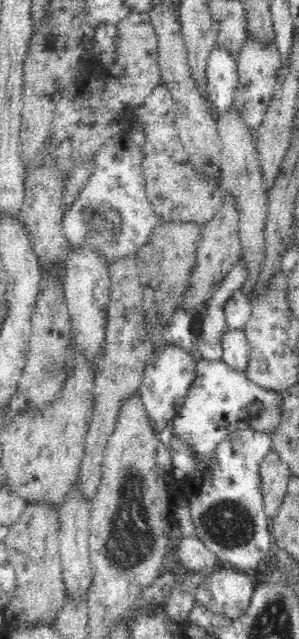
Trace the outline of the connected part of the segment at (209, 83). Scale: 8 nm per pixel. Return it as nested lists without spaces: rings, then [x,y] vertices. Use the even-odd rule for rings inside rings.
[[[215,46],[210,52],[205,70],[207,99],[216,106],[218,113],[230,111],[238,87],[236,55]]]

